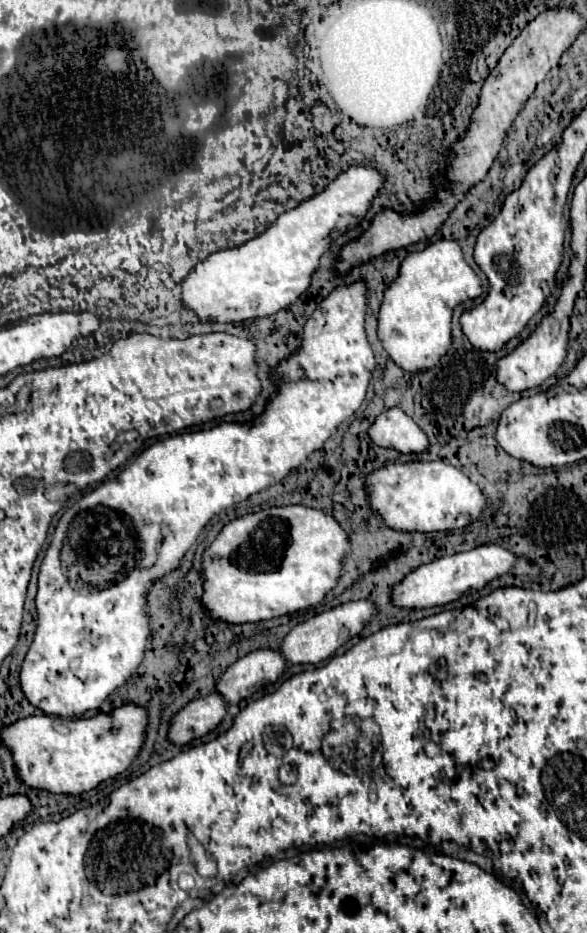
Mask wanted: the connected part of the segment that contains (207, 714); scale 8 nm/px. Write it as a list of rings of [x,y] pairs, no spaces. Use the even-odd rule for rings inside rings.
[[[219,692],[197,698],[189,702],[181,712],[177,712],[169,730],[169,740],[179,746],[185,746],[195,738],[213,732],[225,720],[225,716],[227,702]]]

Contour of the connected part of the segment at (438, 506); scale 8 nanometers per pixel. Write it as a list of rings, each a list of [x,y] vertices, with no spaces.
[[[445,462],[387,464],[367,478],[369,502],[389,528],[403,532],[449,532],[475,522],[487,510],[487,496],[459,468]]]

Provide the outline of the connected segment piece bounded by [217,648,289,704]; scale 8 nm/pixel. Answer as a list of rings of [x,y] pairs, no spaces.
[[[267,648],[249,652],[223,672],[217,690],[225,696],[229,704],[245,700],[261,688],[277,682],[287,666],[289,664],[279,650]]]

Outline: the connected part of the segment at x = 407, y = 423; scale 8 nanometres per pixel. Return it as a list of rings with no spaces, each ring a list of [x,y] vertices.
[[[399,408],[385,410],[369,428],[369,436],[377,446],[393,448],[401,454],[421,454],[429,448],[427,434]]]

